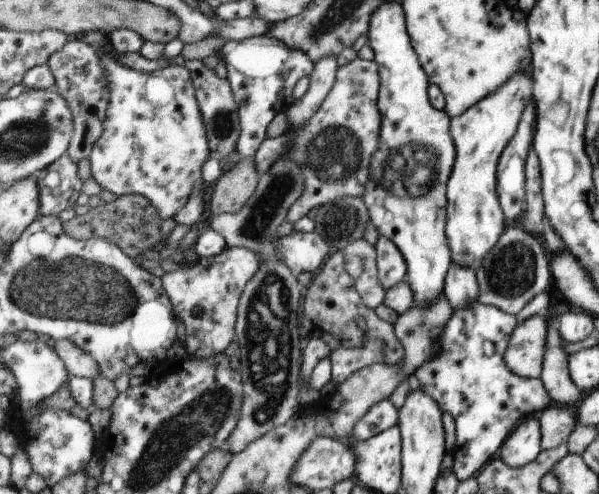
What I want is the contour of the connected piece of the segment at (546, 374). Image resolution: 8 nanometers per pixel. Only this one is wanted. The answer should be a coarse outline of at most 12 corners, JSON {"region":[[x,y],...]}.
{"region":[[547,328],[542,376],[554,405],[572,408],[581,389],[570,380],[562,342]]}

